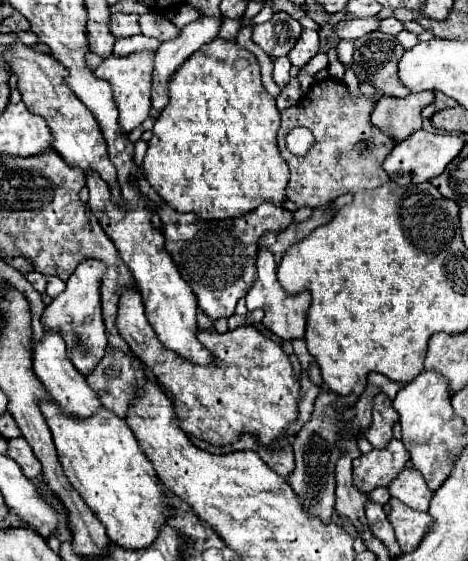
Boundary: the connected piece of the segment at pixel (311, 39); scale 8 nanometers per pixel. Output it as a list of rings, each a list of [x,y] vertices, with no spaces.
[[[303,30],[299,42],[289,52],[289,60],[291,60],[293,66],[303,68],[317,52],[319,52],[319,34],[317,34],[317,30]]]

